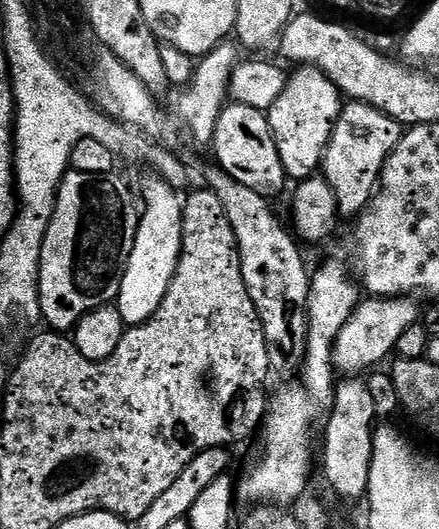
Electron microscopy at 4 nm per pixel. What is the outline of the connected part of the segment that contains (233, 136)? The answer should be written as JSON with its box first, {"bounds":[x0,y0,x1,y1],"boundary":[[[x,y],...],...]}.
{"bounds":[213,103,283,180],"boundary":[[[227,103],[216,122],[213,148],[223,163],[221,165],[231,173],[241,174],[243,177],[255,176],[258,180],[283,179],[282,159],[270,125],[270,117],[261,108],[253,108],[251,104]]]}

